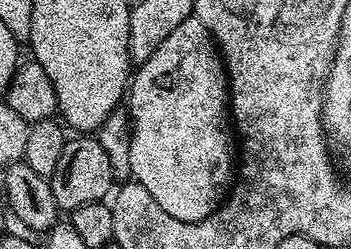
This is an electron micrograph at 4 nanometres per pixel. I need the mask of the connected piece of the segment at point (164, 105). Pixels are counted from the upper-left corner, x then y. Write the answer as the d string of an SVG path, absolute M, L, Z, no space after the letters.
M196 16L183 20L183 24L151 52L151 60L136 67L127 90L127 109L133 119L130 175L143 184L143 188L155 196L155 204L159 204L167 216L175 216L175 220L198 222L214 214L225 201L235 178L235 134L231 129L225 63L213 35Z

